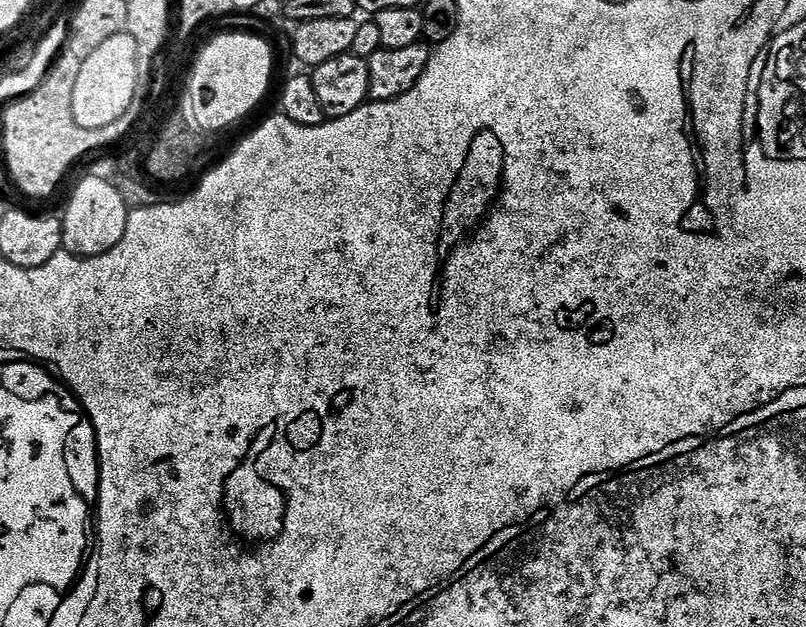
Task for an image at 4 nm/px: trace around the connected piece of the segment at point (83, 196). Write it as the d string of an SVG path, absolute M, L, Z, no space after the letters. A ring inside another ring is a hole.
M103 175L88 176L72 192L68 205L62 211L64 226L63 251L74 256L97 256L106 254L106 250L114 250L118 242L122 242L122 234L126 234L126 222L130 209L128 203L114 190L114 186Z

